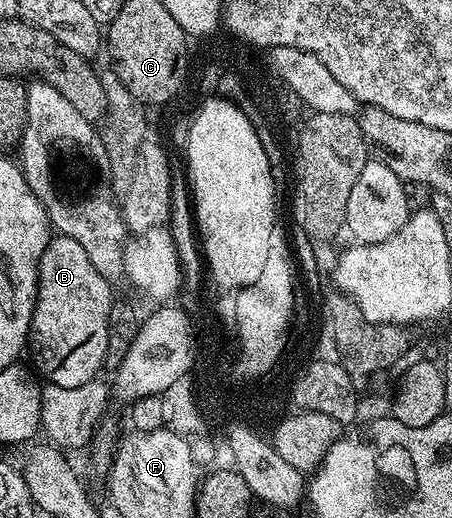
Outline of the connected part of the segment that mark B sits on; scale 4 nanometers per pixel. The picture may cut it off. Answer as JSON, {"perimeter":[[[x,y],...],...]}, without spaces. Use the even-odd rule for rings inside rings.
{"perimeter":[[[62,235],[52,236],[47,242],[39,260],[39,290],[35,296],[31,330],[27,336],[29,357],[31,353],[35,360],[34,368],[40,378],[57,387],[81,387],[81,383],[89,383],[100,376],[109,343],[107,324],[113,304],[111,289],[112,282],[104,279],[101,271],[97,271],[97,267],[89,263],[89,255],[85,255],[81,243]]]}

